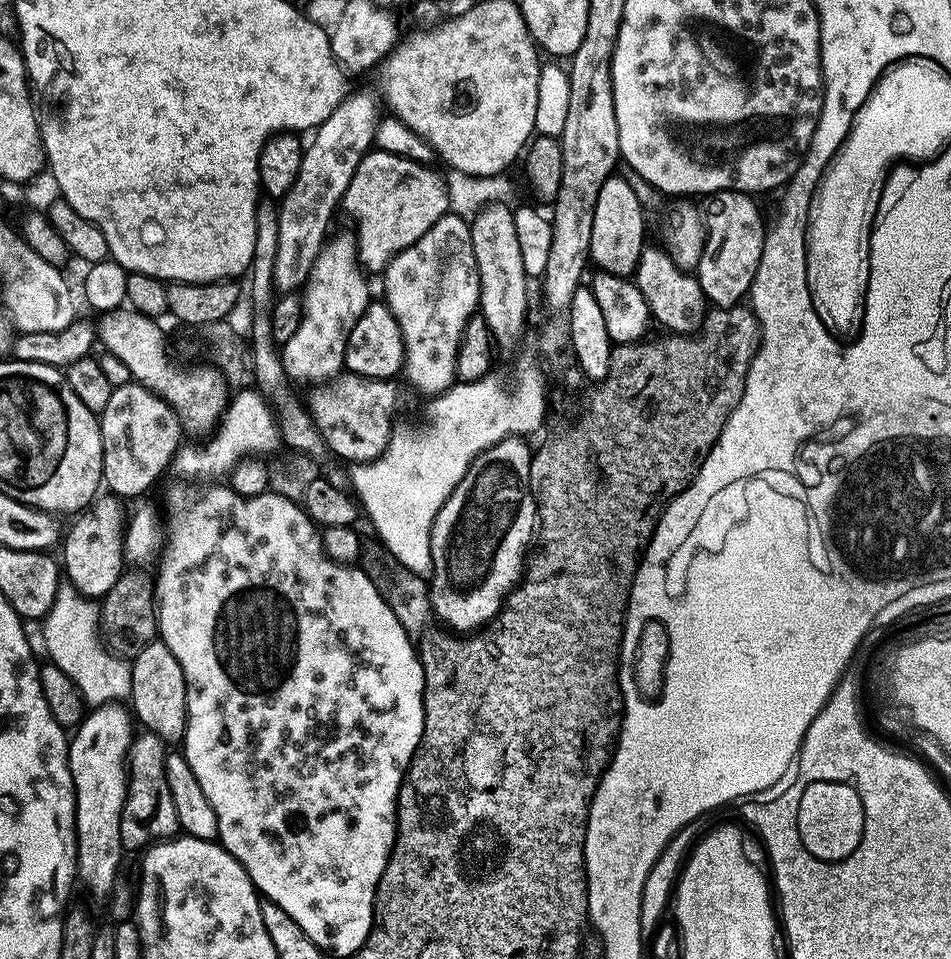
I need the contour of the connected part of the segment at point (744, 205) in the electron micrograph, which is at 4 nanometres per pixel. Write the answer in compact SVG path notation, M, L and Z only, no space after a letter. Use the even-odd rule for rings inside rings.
M714 192L707 197L702 211L706 233L704 249L694 275L704 291L705 301L717 308L735 308L752 291L754 274L762 258L766 224L760 217L760 208L747 192Z

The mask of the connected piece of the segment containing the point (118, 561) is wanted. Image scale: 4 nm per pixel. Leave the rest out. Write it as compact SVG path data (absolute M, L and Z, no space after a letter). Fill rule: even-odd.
M111 494L101 495L90 507L79 513L72 529L62 536L62 572L67 583L87 598L103 598L125 575L124 528L125 512L120 510L121 501Z

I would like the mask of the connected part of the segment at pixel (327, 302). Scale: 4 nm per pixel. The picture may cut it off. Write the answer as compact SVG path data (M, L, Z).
M351 235L335 236L325 243L324 249L318 254L314 270L310 270L308 283L302 289L302 326L298 326L294 338L282 346L285 374L292 382L297 380L300 384L320 386L341 375L350 330L354 330L354 322L362 318L370 303L365 273L358 263L355 239Z

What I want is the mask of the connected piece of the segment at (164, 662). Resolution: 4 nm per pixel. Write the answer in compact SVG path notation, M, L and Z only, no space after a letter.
M157 638L151 640L139 654L131 657L130 663L132 665L130 708L139 727L155 733L165 745L179 745L184 738L188 711L186 678L182 678L182 666L178 666L178 658L174 658L174 654L170 654L164 641Z

